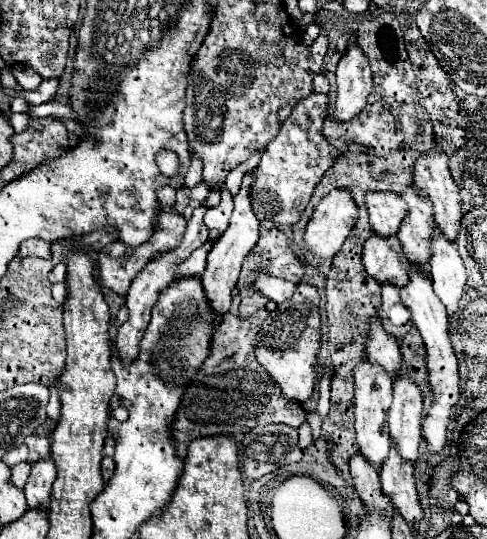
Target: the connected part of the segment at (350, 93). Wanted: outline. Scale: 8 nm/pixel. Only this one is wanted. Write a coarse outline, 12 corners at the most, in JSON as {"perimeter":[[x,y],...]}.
{"perimeter":[[350,44],[336,68],[334,122],[352,120],[372,92],[366,54]]}

